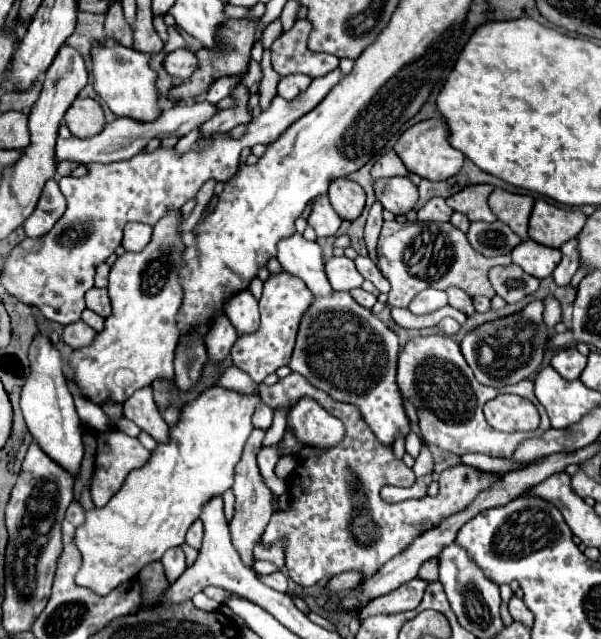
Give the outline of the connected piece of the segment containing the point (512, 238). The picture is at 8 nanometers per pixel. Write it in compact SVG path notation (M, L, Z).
M473 221L467 231L467 239L479 253L487 257L509 255L513 247L521 243L519 235L515 235L503 221L493 221L493 223Z

